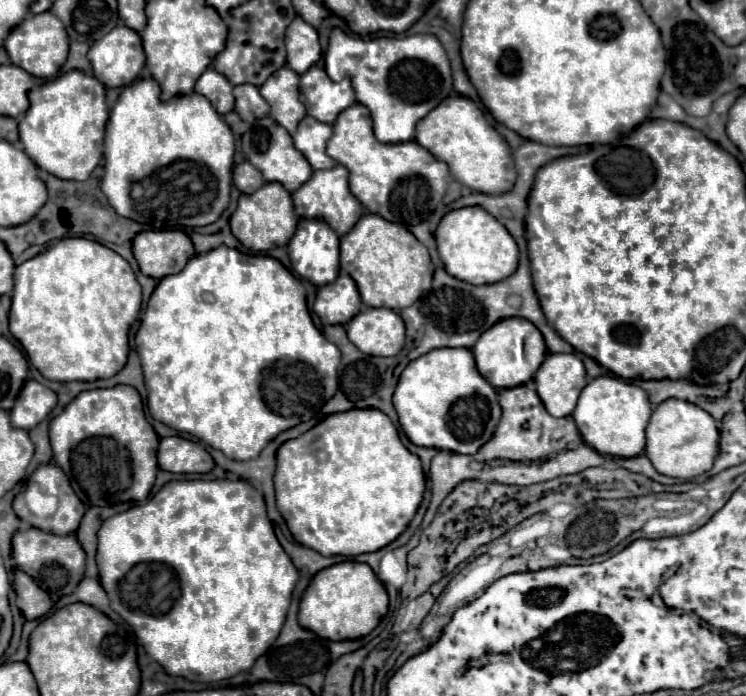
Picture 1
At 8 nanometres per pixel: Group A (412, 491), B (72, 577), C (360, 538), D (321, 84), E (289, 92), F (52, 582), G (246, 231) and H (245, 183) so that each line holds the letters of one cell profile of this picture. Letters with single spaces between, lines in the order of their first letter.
A C
B F
D
E
G
H

